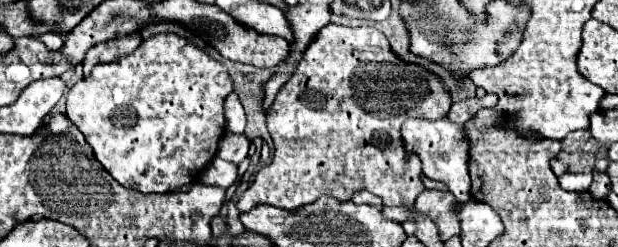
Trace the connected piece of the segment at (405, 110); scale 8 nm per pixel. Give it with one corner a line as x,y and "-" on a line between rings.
327,24
313,44
307,48
291,80
281,88
273,108
267,114
267,128
275,144
275,156
269,166
261,168
255,182
237,200
239,212
249,212
259,204
275,208
301,208
315,202
319,196
335,196
351,200
359,190
367,190
383,200
383,206
413,208
415,198
425,190
421,182
421,162
401,148
401,124
405,118
445,118
451,98
441,80
417,64
399,60
391,50
383,32
371,26
339,26

